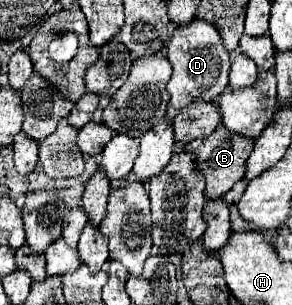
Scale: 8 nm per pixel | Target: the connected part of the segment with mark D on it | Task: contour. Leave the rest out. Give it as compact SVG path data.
M194 19L190 25L174 31L166 47L166 57L174 69L172 79L166 85L166 91L170 95L170 105L178 111L194 101L214 103L218 95L228 87L230 55L226 53L216 27L202 19Z

